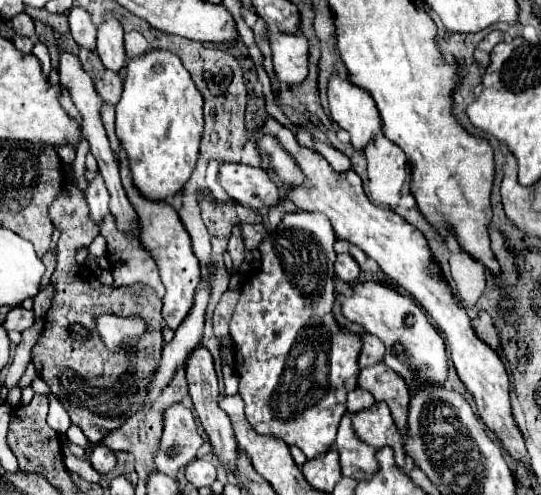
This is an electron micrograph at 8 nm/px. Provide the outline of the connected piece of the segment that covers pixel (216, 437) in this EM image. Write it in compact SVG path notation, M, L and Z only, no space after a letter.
M196 347L194 353L188 359L188 367L186 367L186 379L188 379L188 387L190 387L190 397L194 403L194 409L202 421L202 427L206 431L206 437L212 445L214 457L226 467L228 473L232 473L234 465L236 465L236 455L238 455L238 443L234 439L232 433L232 425L228 415L218 407L218 379L216 379L216 371L214 371L214 361L212 355L206 347Z

